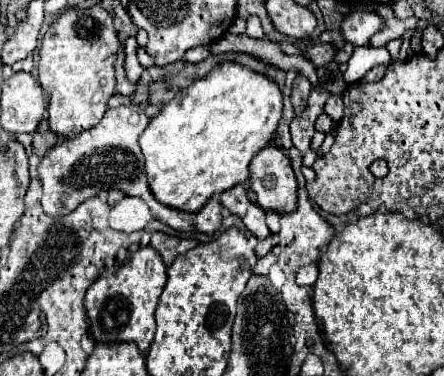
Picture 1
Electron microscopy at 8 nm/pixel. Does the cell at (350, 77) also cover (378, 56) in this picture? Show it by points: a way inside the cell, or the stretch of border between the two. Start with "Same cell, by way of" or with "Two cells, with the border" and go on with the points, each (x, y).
Same cell, by way of (361, 62)

